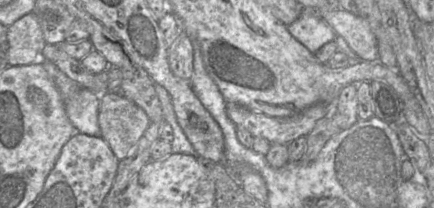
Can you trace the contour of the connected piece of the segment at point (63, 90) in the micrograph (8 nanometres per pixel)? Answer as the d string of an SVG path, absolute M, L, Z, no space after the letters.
M45 60L42 65L61 94L71 124L79 133L100 137L98 111L101 94L96 94L71 80L50 61Z

